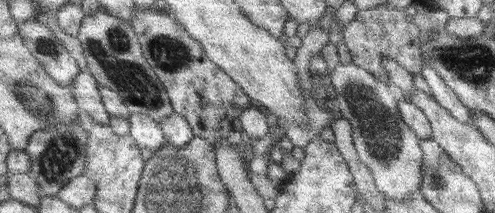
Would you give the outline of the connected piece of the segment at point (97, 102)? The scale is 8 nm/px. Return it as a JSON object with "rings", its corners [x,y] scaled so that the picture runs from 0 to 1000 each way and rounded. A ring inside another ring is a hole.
{"rings":[[[164,329],[141,418],[147,423],[166,521],[170,516],[194,573],[222,587],[224,535],[206,469],[198,385],[186,352],[180,329]]]}

